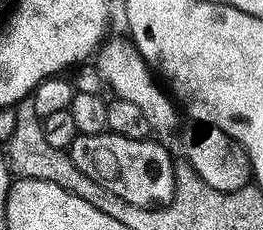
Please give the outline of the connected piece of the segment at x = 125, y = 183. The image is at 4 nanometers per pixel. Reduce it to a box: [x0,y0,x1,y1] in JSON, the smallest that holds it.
[67,133,176,207]

